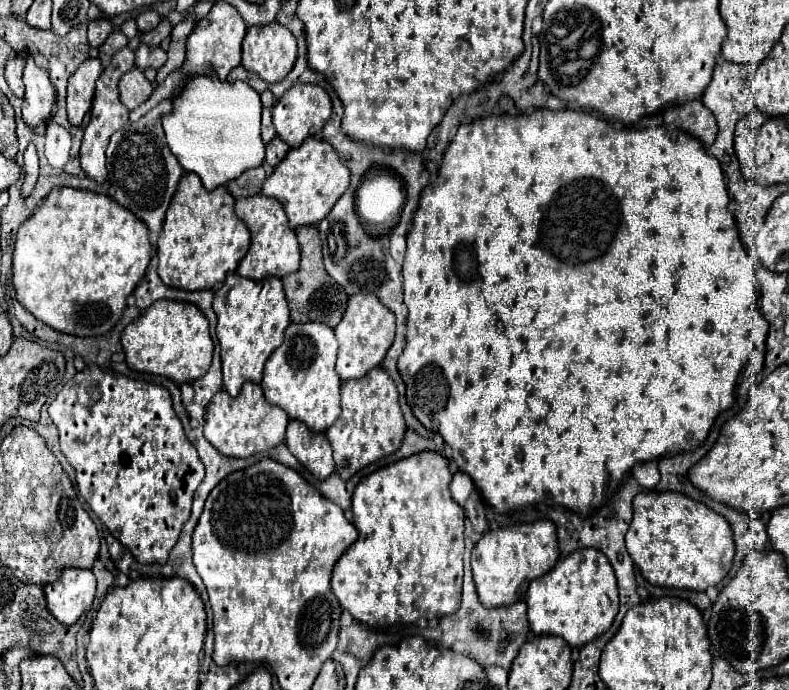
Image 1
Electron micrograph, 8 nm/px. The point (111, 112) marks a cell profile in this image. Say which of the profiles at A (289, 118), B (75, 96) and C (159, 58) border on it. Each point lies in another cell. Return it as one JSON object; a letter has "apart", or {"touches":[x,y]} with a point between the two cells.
{"A":"apart","B":{"touches":[94,89]},"C":{"touches":[134,59]}}

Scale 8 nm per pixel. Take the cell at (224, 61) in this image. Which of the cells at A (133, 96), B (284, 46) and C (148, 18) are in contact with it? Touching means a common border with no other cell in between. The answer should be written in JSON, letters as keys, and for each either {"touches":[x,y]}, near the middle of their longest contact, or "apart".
{"A":{"touches":[145,101]},"B":{"touches":[241,45]},"C":"apart"}

